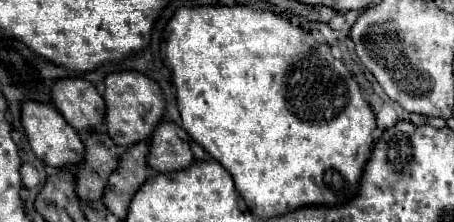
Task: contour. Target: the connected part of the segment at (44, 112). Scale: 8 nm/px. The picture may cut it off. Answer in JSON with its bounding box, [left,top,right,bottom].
[20,100,82,168]

